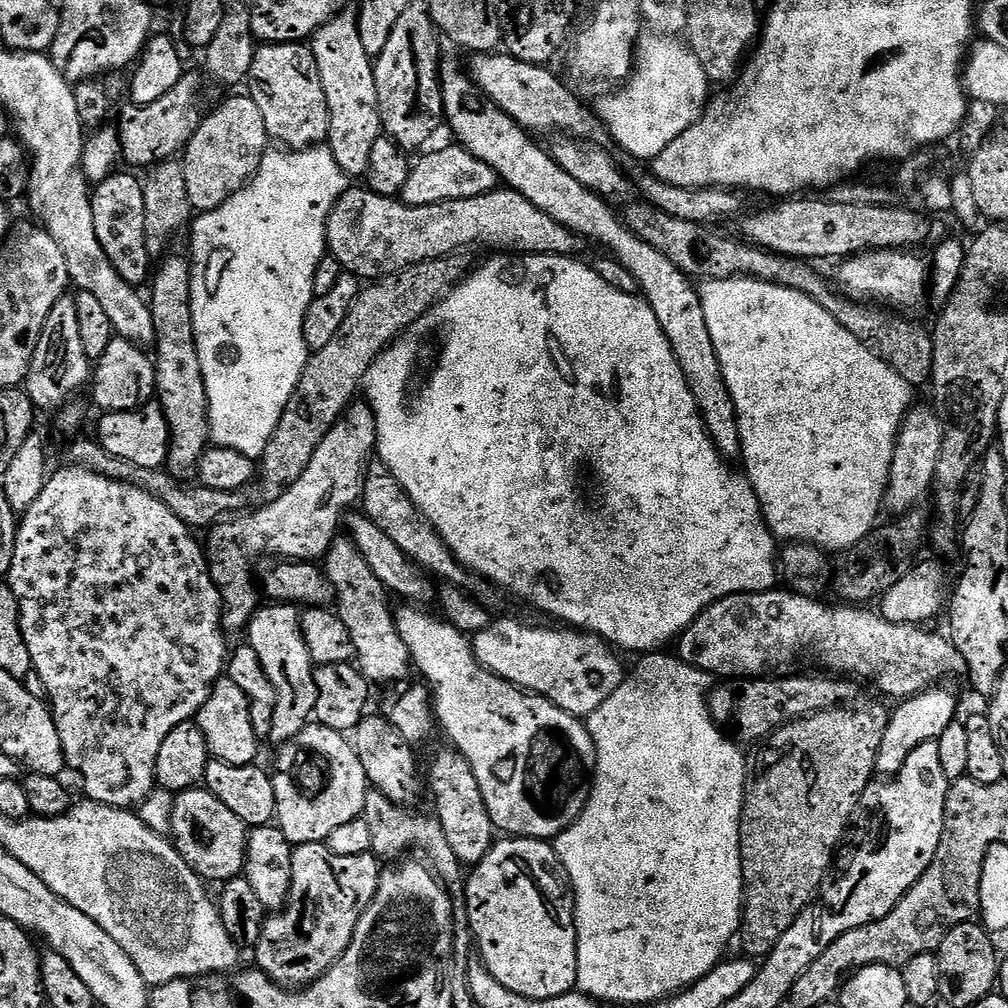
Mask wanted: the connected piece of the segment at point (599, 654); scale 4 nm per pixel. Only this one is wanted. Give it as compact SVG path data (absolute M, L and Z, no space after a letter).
M512 618L495 619L484 631L475 633L473 652L481 665L494 676L500 676L517 688L523 688L529 694L545 696L552 704L557 704L571 716L587 718L598 706L610 698L626 679L626 670L620 665L618 655L607 641L591 633L556 626L560 628L530 628Z

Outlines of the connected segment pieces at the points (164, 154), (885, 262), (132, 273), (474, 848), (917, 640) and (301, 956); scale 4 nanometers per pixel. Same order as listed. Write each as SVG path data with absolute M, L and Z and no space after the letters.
M188 70L176 86L173 86L167 94L162 94L162 98L158 98L155 102L125 104L120 117L114 121L116 134L120 139L120 155L129 169L147 170L153 164L173 159L187 144L188 139L196 133L202 119L200 80L192 70Z
M869 250L859 256L841 259L834 275L839 291L852 300L875 302L900 314L912 314L924 304L924 292L930 288L930 268L912 250Z
M117 170L91 189L94 234L112 263L114 270L127 284L140 286L150 276L150 257L146 250L146 202L139 179L128 170Z
M447 751L438 753L432 760L432 796L436 799L434 815L442 826L442 834L446 834L446 842L450 842L454 854L458 854L461 865L475 866L492 849L492 819L486 810L486 804L482 802L478 778L474 778L470 762L466 762L460 752Z
M795 590L780 591L743 592L714 602L694 618L685 632L680 633L674 644L675 655L682 662L701 668L713 678L768 678L784 670L779 668L796 664L803 656L809 656L814 663L824 667L821 669L825 673L839 674L857 681L873 680L886 695L893 696L893 701L896 702L927 692L929 688L944 682L947 676L956 676L959 672L961 675L965 671L962 654L958 654L947 635L927 632L929 629L924 626L895 624L875 611L867 612L864 606L835 608L832 604L819 604L812 600L816 598Z
M324 842L295 845L290 862L288 901L283 908L273 911L265 919L264 929L260 934L258 952L264 957L258 964L259 971L267 974L281 988L293 990L312 984L325 972L329 972L336 959L346 950L346 946L350 946L354 930L358 926L358 918L374 898L381 871L381 861L371 852L343 856L334 854Z

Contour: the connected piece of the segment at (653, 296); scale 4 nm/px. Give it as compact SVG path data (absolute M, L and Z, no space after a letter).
M452 56L440 60L440 93L447 127L452 127L459 147L486 162L486 166L490 166L507 187L522 193L526 202L534 202L542 214L550 214L554 222L562 222L562 226L584 237L585 241L597 240L607 255L634 274L640 287L639 295L647 300L650 310L654 310L654 318L658 318L658 326L662 326L662 334L666 334L666 342L670 344L670 350L674 350L685 385L690 394L694 394L708 437L725 460L735 461L735 456L737 459L741 455L738 414L714 350L714 338L710 338L710 326L706 326L706 314L702 310L697 285L685 272L678 270L666 254L658 254L650 242L642 242L638 234L631 232L612 210L613 205L609 201L559 168L551 151L544 149L543 152L518 121L487 99L476 87L465 65L463 68Z

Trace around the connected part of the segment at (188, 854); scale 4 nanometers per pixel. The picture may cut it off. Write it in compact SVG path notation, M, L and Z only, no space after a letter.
M203 786L187 788L173 799L170 839L180 857L205 882L235 880L244 871L244 851L248 845L246 825Z

